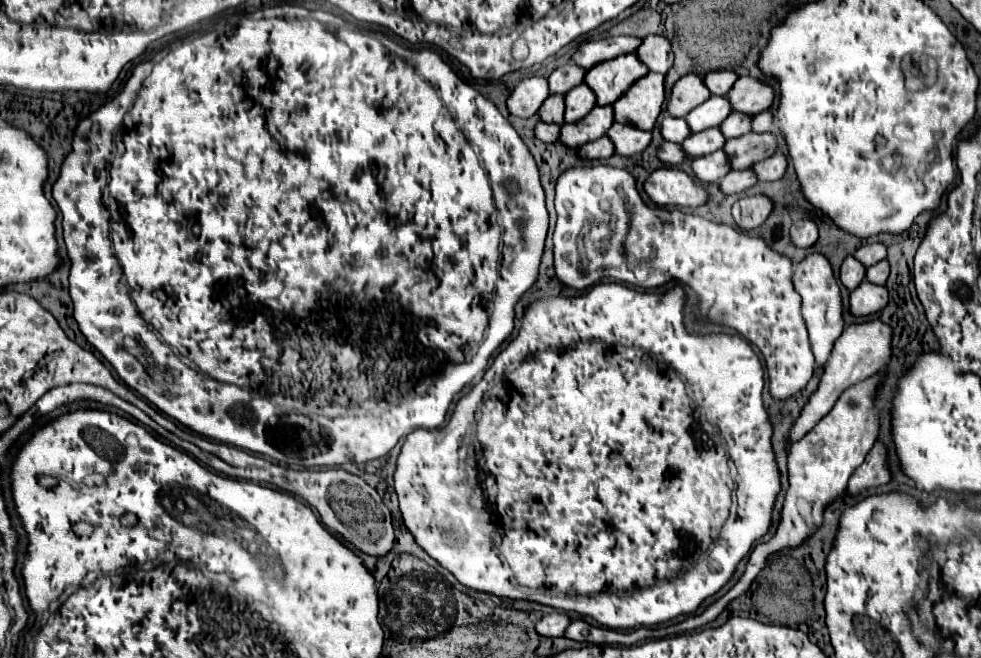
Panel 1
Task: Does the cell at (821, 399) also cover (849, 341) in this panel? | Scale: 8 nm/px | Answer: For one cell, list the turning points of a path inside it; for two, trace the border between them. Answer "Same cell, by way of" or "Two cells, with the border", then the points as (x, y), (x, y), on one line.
Same cell, by way of (846, 370)

